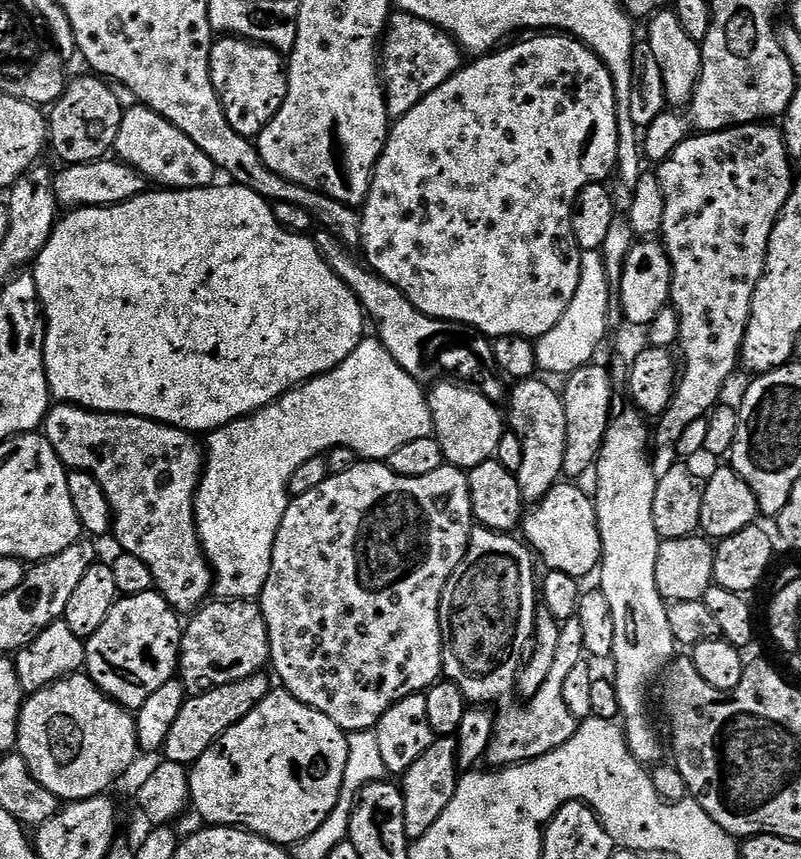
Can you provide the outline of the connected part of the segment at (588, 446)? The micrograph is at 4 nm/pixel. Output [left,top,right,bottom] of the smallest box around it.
[562,362,614,481]

